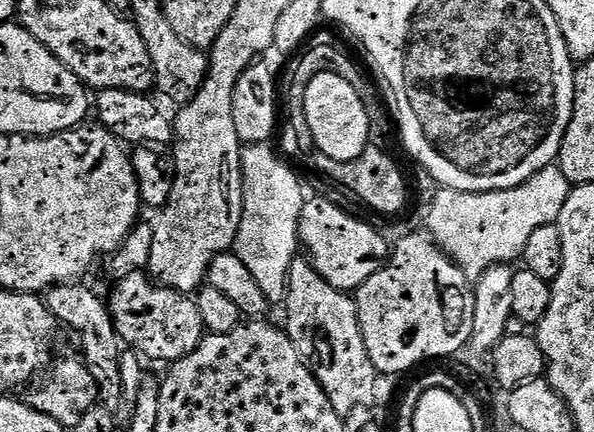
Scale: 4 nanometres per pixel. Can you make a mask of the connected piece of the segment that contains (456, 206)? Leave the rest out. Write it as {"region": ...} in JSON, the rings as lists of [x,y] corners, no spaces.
{"region":[[[557,164],[541,169],[520,187],[504,191],[461,193],[439,188],[426,217],[426,225],[430,228],[428,237],[469,278],[481,278],[494,266],[517,262],[528,239],[532,239],[532,231],[557,222],[571,188],[570,181]]]}

